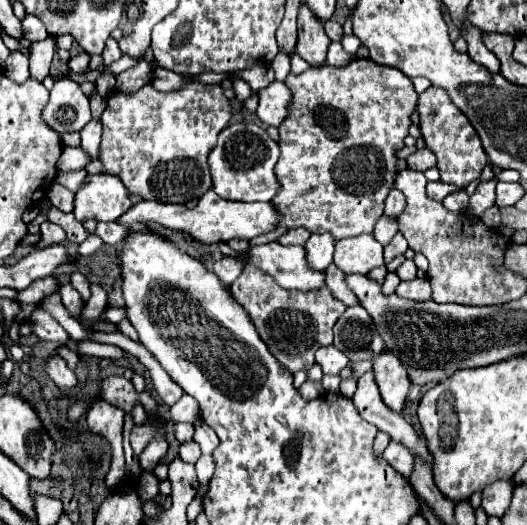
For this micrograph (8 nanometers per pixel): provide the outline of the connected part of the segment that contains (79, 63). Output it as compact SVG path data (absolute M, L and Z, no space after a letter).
M80 54L80 56L76 56L76 58L72 58L72 60L68 62L68 68L70 68L70 72L84 74L84 72L88 70L88 62L90 62L88 54Z

